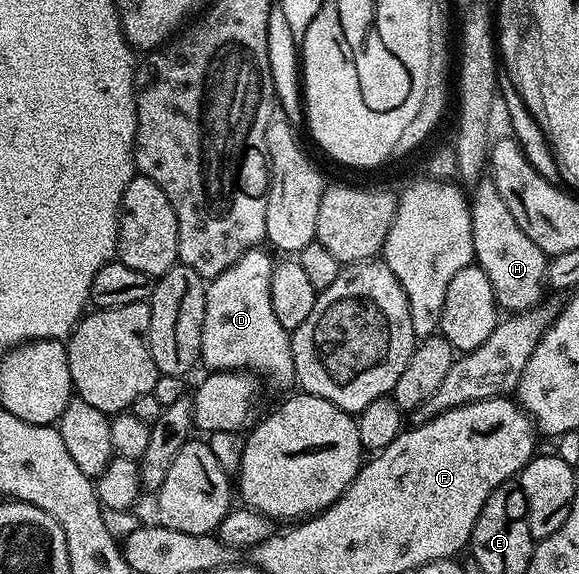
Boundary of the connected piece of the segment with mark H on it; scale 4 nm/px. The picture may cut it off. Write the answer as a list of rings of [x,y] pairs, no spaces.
[[[491,178],[477,181],[471,194],[471,230],[473,231],[473,255],[477,267],[491,278],[491,290],[495,294],[498,305],[506,313],[526,312],[528,308],[536,308],[542,303],[547,292],[547,257],[527,234],[523,234],[519,222],[511,210],[507,210],[507,202],[496,189]]]

